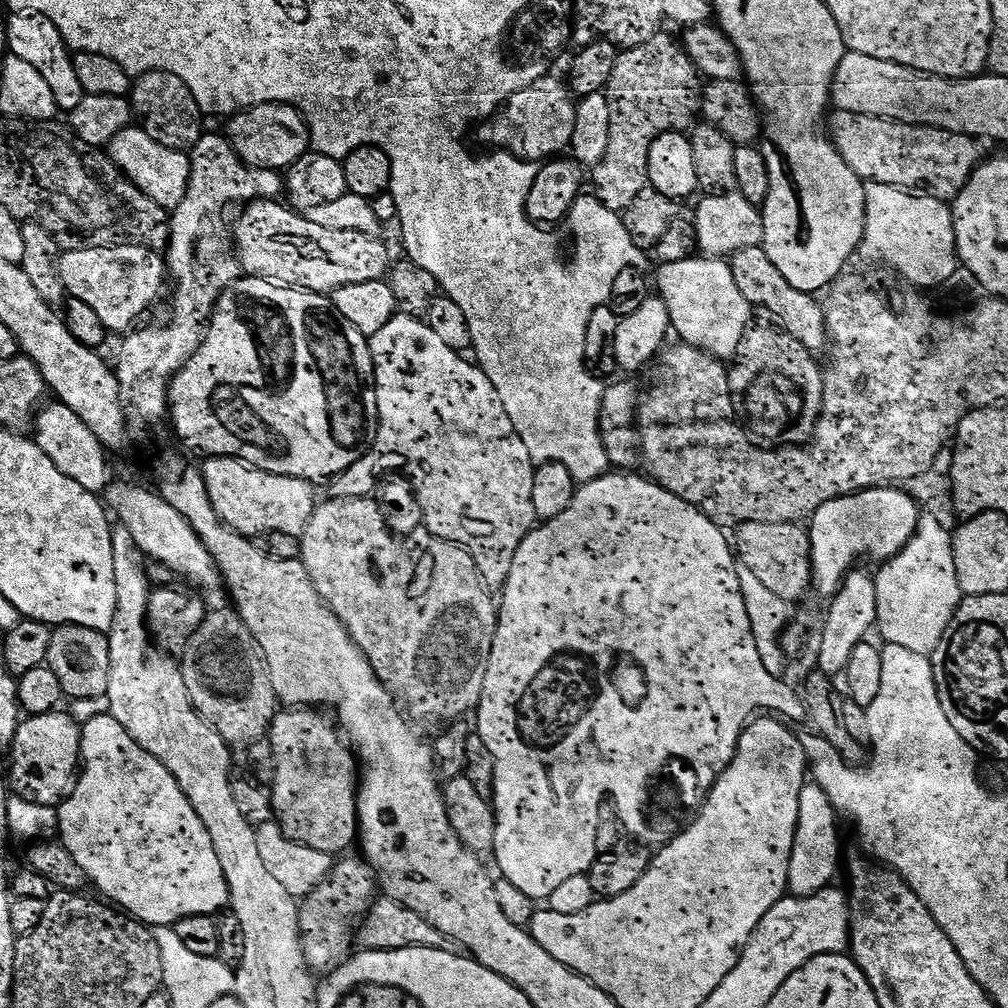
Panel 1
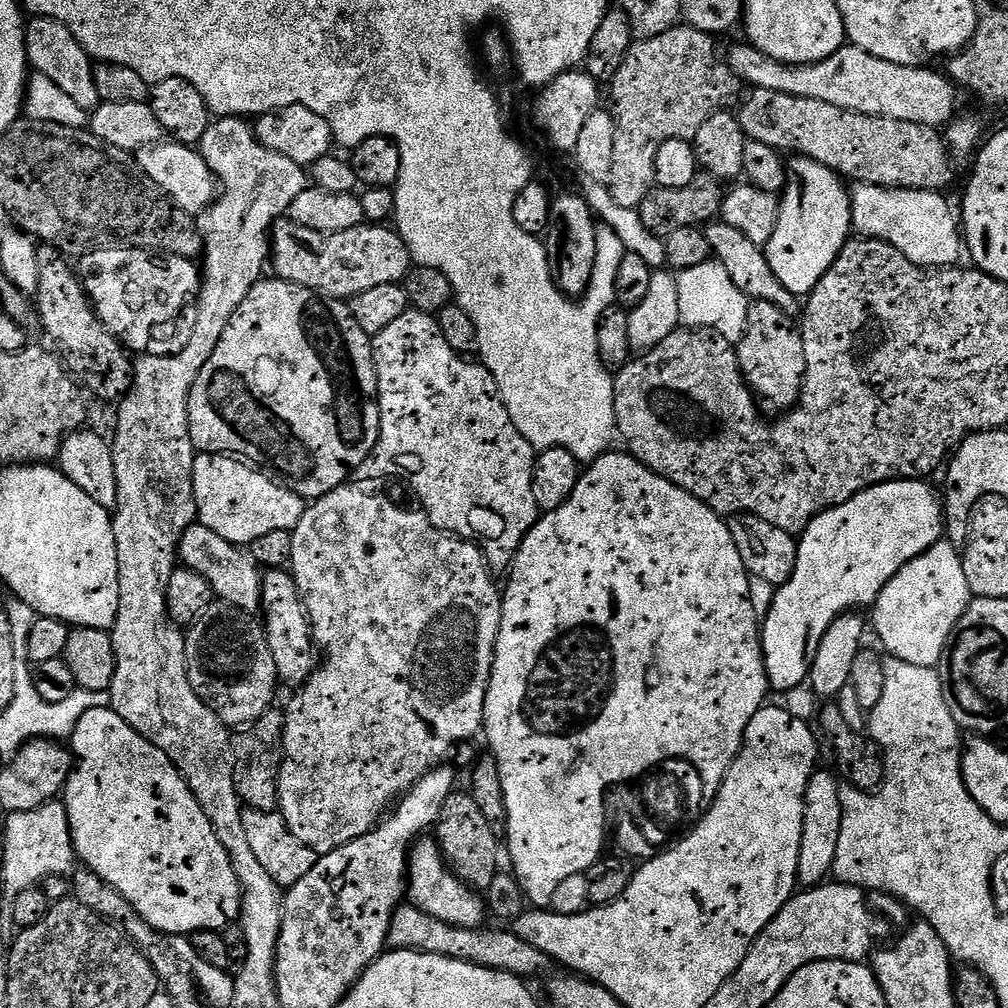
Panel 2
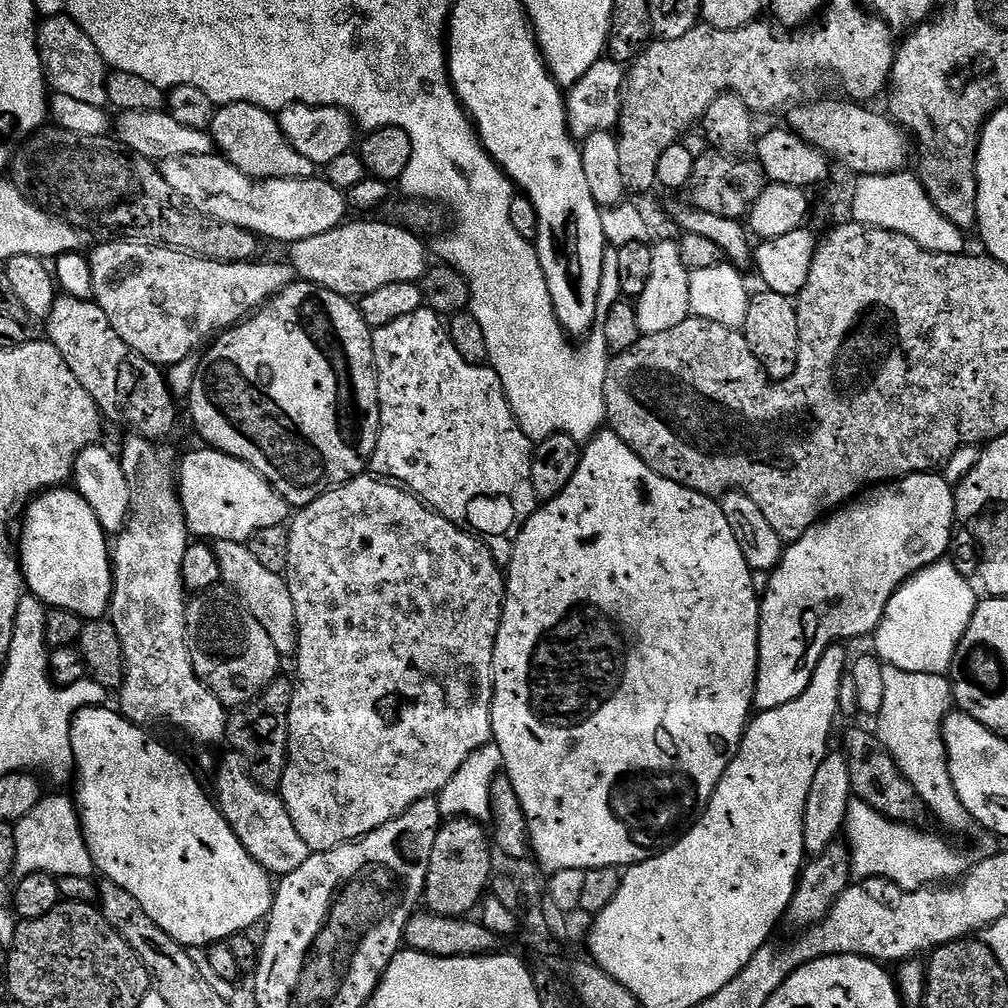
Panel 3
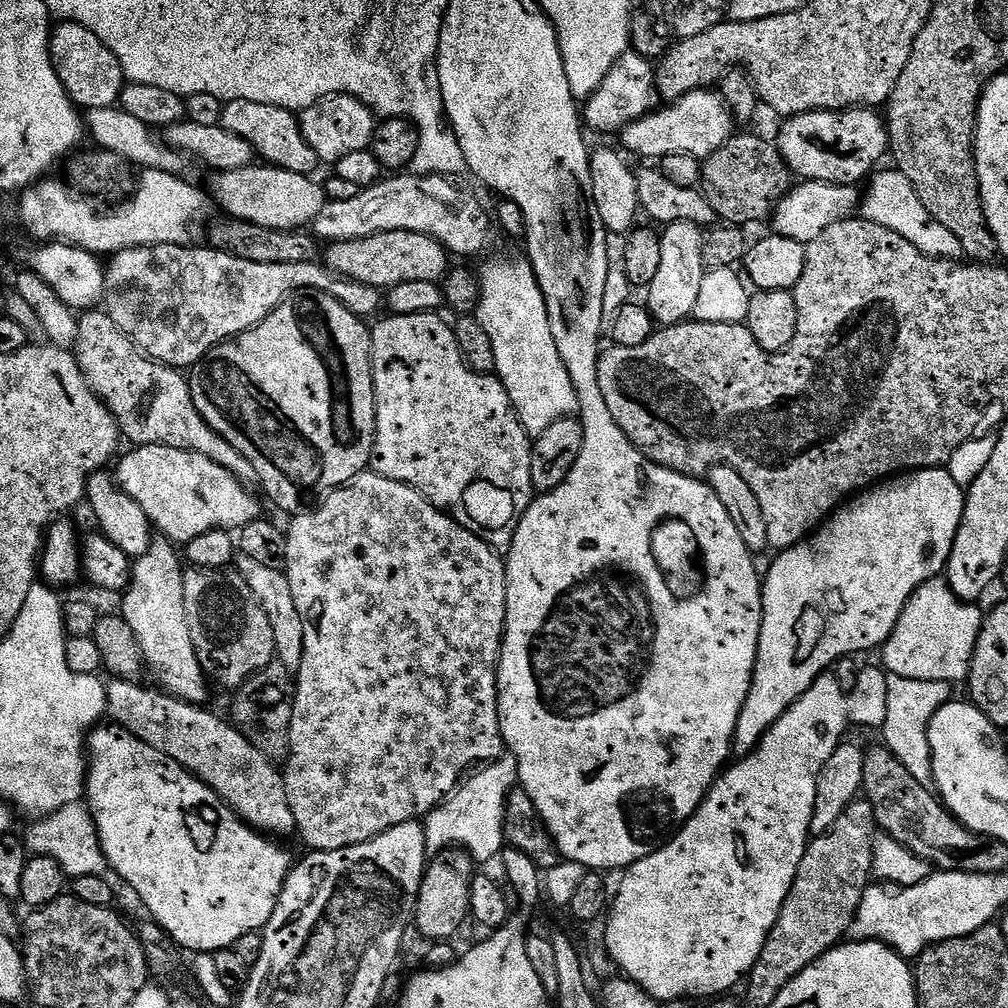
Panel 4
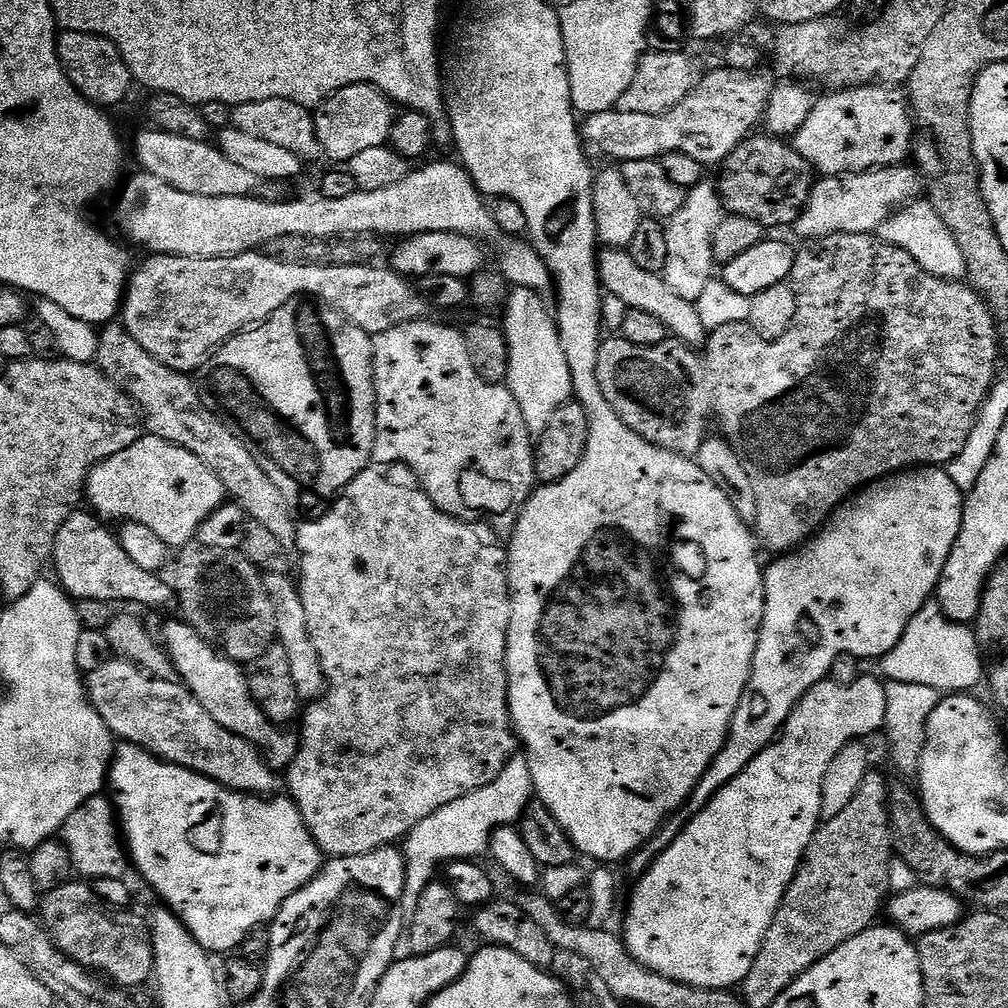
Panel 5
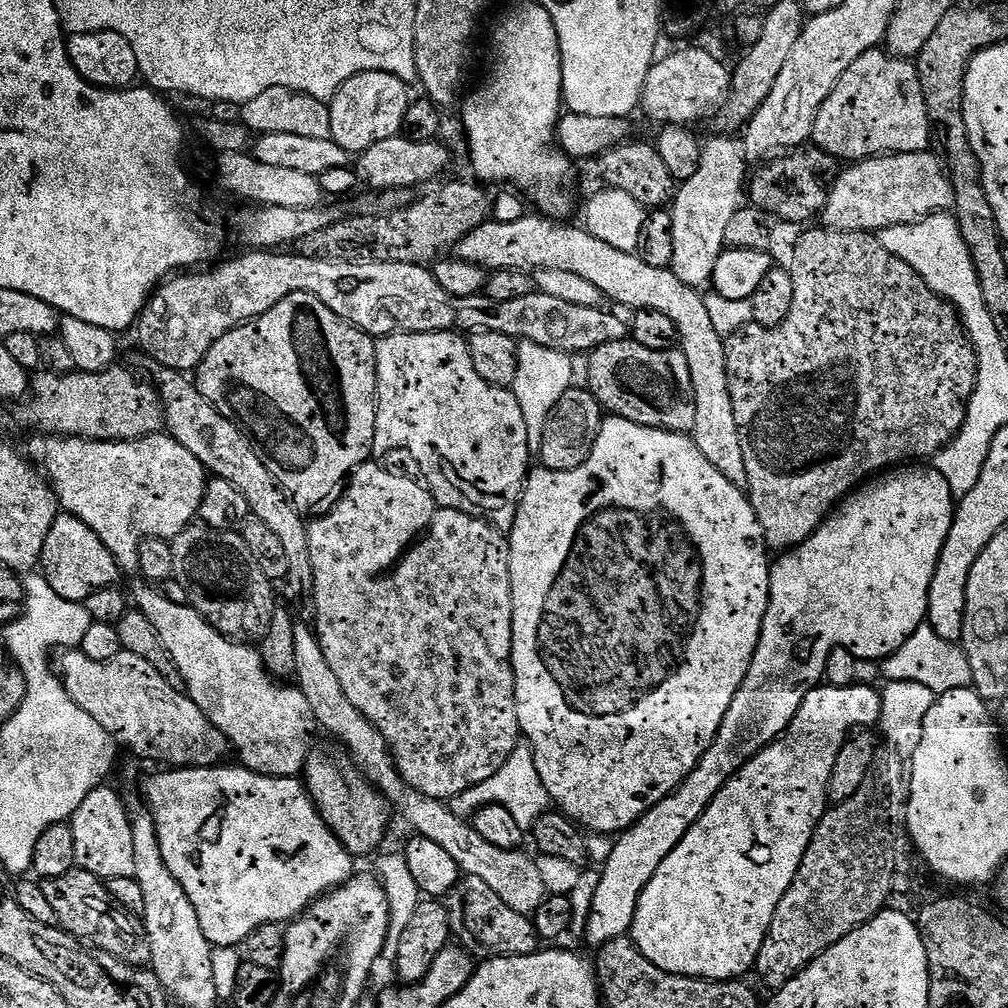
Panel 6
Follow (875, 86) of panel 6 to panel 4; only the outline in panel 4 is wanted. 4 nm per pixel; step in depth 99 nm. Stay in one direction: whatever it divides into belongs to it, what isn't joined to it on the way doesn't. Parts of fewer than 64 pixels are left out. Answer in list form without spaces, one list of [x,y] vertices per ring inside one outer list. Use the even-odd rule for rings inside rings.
[[[845,108],[842,112],[807,112],[789,116],[783,121],[780,137],[774,143],[793,177],[801,181],[817,180],[823,184],[859,185],[873,175],[876,163],[889,155],[888,125],[879,111],[871,108]]]

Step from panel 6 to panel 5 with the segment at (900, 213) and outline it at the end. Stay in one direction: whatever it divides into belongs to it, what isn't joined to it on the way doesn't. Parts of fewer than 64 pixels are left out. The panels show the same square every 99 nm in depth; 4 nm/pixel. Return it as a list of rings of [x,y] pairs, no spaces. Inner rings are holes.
[[[912,166],[870,168],[866,172],[848,172],[845,176],[817,179],[808,205],[794,225],[794,231],[805,241],[821,240],[842,234],[872,234],[895,209],[903,208],[922,192],[922,177]]]

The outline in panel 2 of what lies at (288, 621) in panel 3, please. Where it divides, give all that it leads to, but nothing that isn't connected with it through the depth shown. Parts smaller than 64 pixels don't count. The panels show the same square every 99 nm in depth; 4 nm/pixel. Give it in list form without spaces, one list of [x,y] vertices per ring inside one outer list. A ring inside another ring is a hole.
[[[195,523],[184,531],[180,540],[178,560],[181,565],[206,578],[212,587],[212,595],[217,601],[232,604],[243,612],[253,614],[261,611],[264,602],[264,577],[255,558],[237,545],[226,542],[219,534],[214,534],[205,524]]]

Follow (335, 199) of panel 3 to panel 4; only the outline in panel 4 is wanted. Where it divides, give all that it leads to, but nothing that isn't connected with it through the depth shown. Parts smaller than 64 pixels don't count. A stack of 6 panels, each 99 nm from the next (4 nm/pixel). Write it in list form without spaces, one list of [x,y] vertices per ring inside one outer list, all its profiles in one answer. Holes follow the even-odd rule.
[[[264,162],[244,169],[230,170],[213,175],[210,196],[220,203],[225,217],[245,220],[254,226],[266,226],[270,230],[294,232],[304,230],[318,218],[326,203],[325,191],[315,184],[311,175],[292,173],[290,170],[271,167]]]

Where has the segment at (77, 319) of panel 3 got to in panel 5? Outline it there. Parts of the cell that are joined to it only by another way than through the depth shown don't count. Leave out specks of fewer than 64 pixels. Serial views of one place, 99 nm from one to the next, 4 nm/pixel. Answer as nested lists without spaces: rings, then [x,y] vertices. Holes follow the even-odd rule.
[[[109,322],[99,329],[99,333],[100,341],[94,363],[102,374],[106,374],[106,378],[115,382],[135,402],[136,407],[140,409],[147,435],[157,436],[174,446],[190,450],[190,454],[194,454],[202,463],[210,466],[214,474],[218,474],[218,478],[224,483],[225,493],[244,511],[249,520],[259,522],[265,530],[273,532],[281,540],[282,546],[286,546],[288,552],[295,553],[298,520],[292,517],[293,505],[288,504],[286,498],[282,498],[278,486],[274,486],[274,482],[270,482],[270,477],[264,473],[262,466],[254,462],[254,454],[250,454],[250,450],[246,450],[246,446],[242,446],[242,442],[238,442],[238,438],[234,438],[230,430],[226,430],[226,426],[215,414],[206,410],[193,377],[158,362],[158,358],[142,350],[142,346],[134,342],[134,338],[126,331],[123,323]]]

